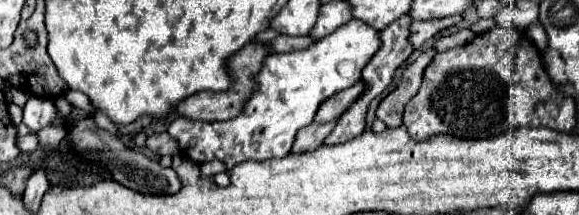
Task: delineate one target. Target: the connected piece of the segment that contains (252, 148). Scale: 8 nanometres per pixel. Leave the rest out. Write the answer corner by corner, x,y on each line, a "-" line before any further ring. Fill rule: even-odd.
352,19
334,33
312,43
308,49
268,55
260,73
254,75
256,89
252,91
250,99
246,99
238,117
212,123
176,117
170,123
168,133
178,141
180,151
194,163
218,159
228,171
248,159
266,161
274,157
286,157
298,129
314,121
320,103
360,81
360,73
376,53
376,47
378,31

